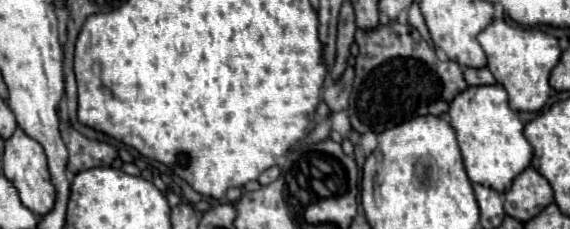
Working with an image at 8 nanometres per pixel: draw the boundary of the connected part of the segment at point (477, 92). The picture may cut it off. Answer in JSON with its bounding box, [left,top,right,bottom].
[448,85,534,193]

